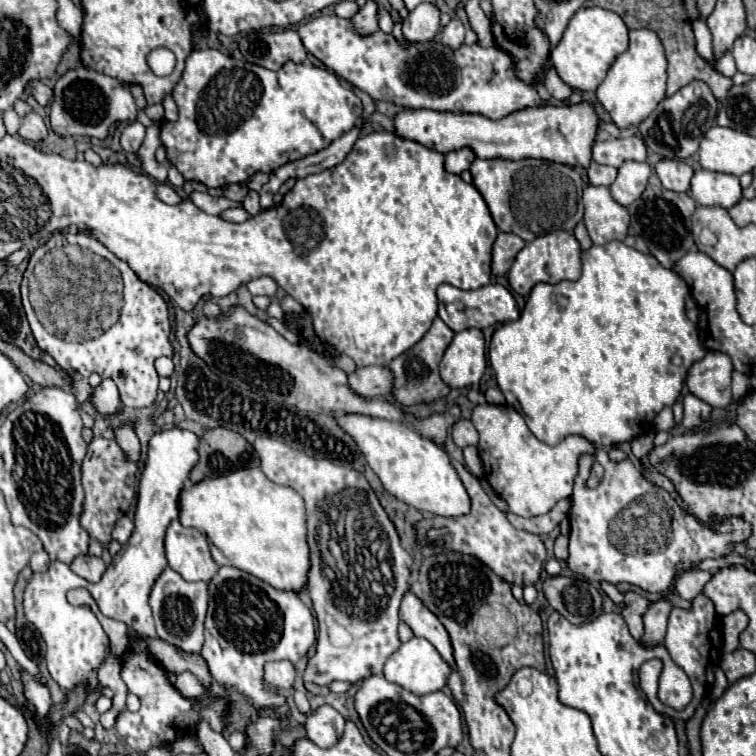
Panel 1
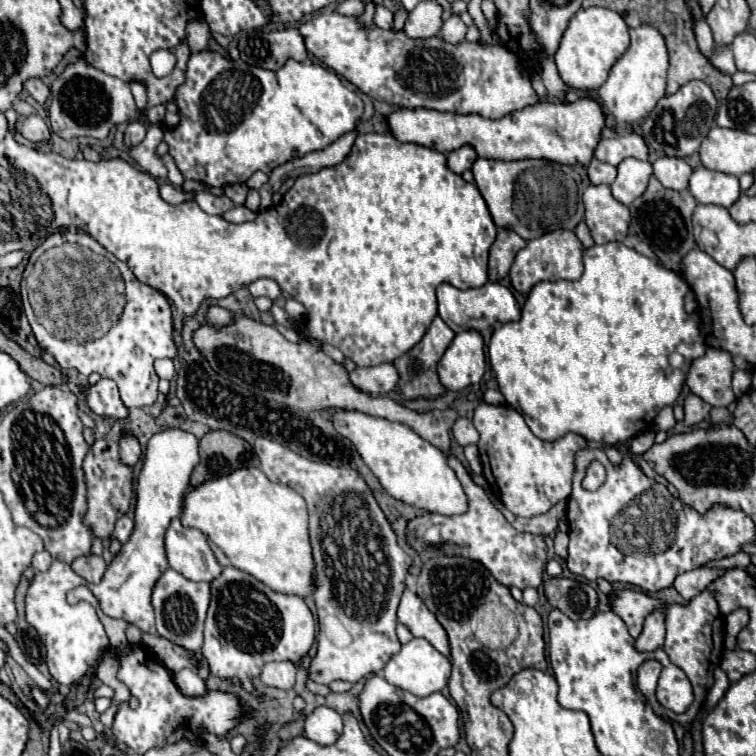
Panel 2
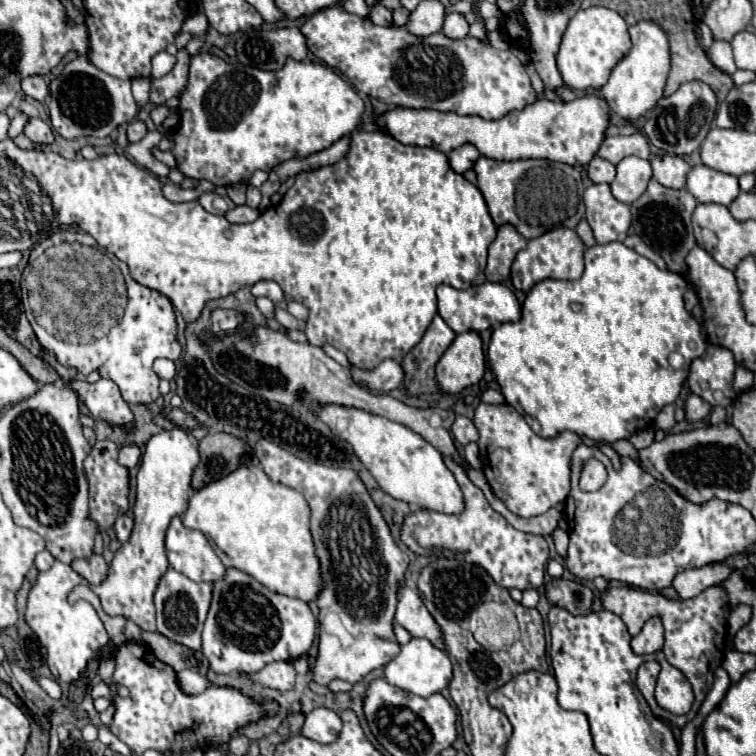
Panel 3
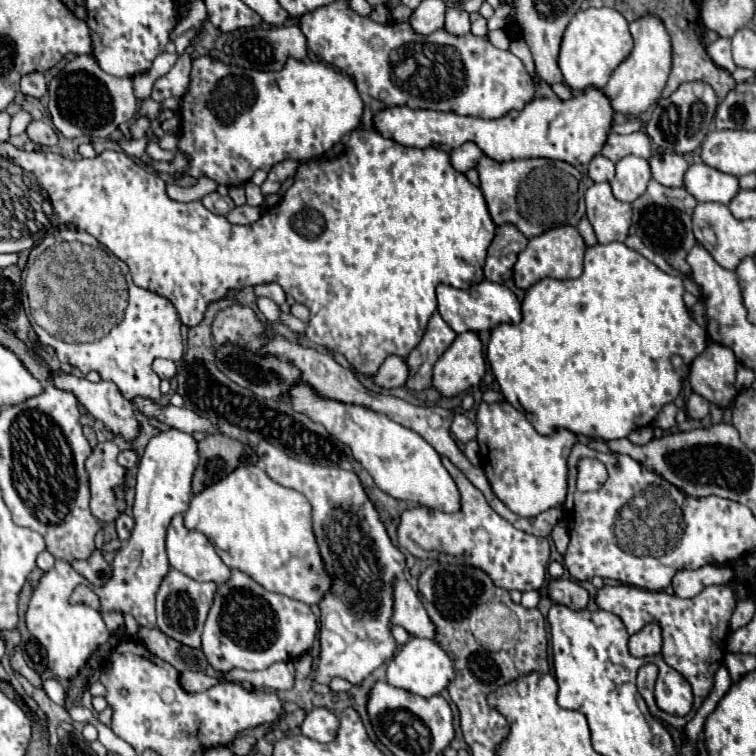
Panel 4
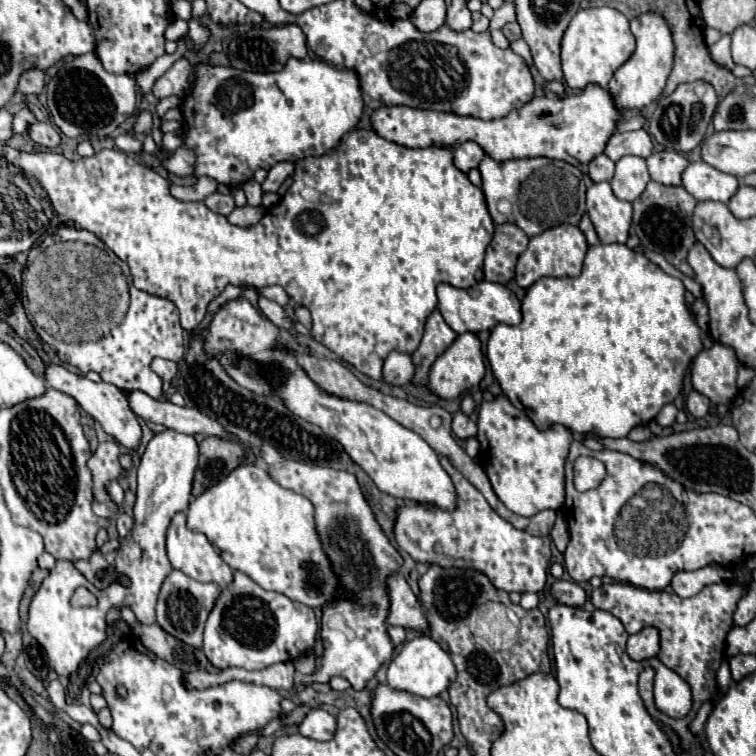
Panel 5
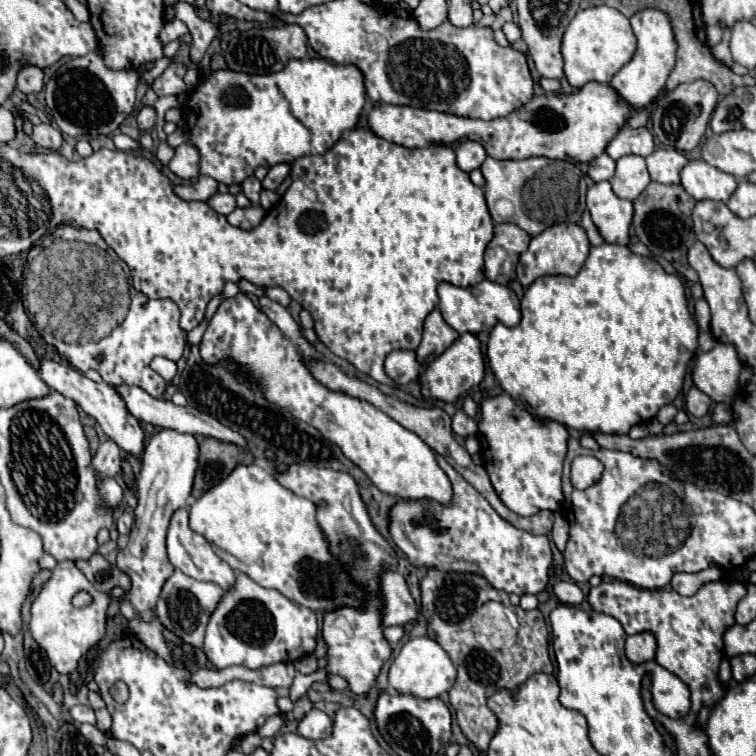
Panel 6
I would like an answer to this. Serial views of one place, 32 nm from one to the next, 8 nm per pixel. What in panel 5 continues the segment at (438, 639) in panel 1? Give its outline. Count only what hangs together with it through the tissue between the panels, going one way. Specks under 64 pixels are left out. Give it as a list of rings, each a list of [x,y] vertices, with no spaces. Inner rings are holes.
[[[400,574],[388,576],[388,598],[390,598],[388,624],[422,630],[424,636],[430,636],[430,628],[422,604],[412,594],[408,582]]]

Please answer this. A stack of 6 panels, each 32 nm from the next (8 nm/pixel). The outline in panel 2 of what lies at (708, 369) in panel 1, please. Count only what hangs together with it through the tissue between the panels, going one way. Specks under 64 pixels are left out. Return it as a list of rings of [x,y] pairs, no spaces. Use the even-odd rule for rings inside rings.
[[[708,348],[702,358],[692,362],[686,384],[710,406],[730,406],[736,396],[732,392],[732,356],[720,348]]]

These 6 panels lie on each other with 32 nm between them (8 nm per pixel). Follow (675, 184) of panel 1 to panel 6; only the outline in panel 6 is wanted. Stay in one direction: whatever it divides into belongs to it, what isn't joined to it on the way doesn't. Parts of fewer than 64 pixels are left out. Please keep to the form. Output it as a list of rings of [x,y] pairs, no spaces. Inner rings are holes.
[[[658,148],[646,156],[650,178],[660,184],[678,184],[680,170],[688,164],[686,156],[674,148]]]

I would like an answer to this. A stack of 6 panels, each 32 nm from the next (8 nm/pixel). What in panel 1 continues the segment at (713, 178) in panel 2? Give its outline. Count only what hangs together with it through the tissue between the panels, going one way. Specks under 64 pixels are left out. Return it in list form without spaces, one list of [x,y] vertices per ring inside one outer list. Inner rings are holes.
[[[696,170],[690,182],[692,198],[702,206],[732,208],[742,198],[742,188],[736,176],[722,172]]]

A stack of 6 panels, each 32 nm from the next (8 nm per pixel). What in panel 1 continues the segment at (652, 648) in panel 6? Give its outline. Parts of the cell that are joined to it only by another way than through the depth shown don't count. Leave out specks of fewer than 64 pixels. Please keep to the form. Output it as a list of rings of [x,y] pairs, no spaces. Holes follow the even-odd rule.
[[[656,600],[648,612],[644,614],[644,636],[640,638],[640,644],[646,648],[652,648],[656,644],[664,642],[666,634],[666,620],[672,604],[668,600]]]

